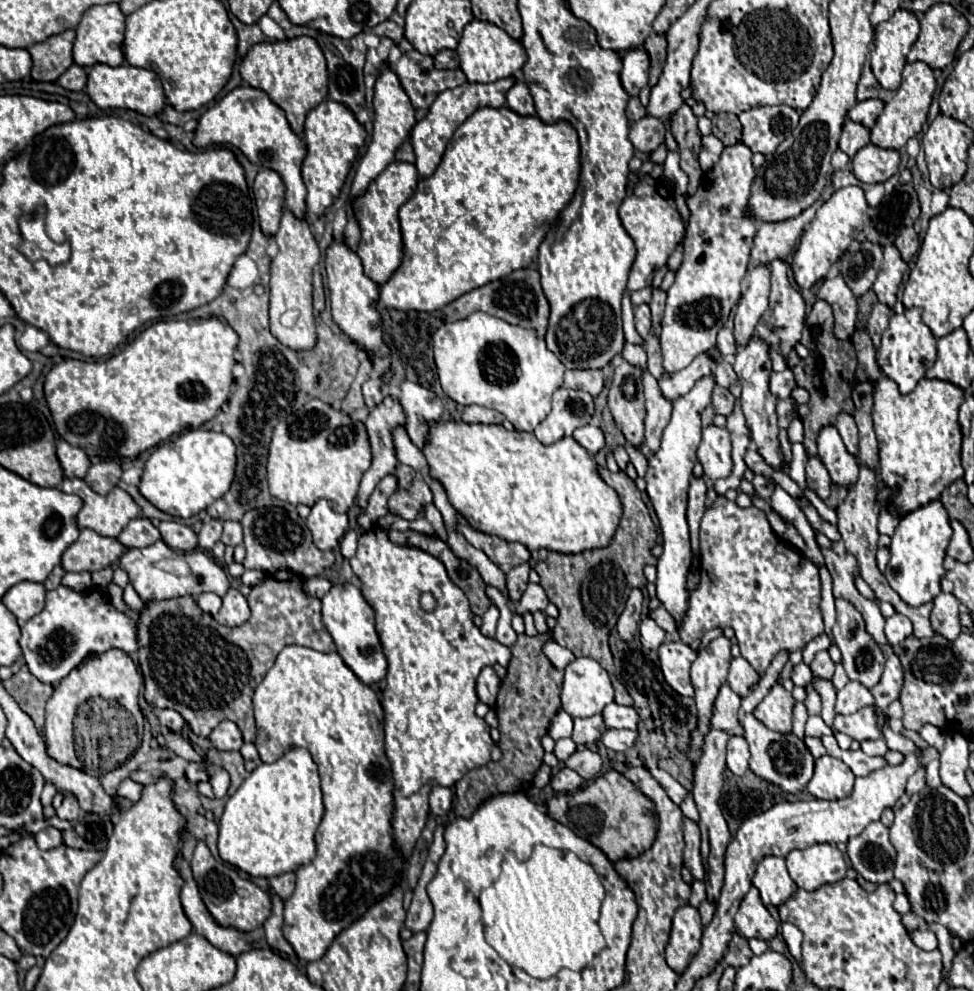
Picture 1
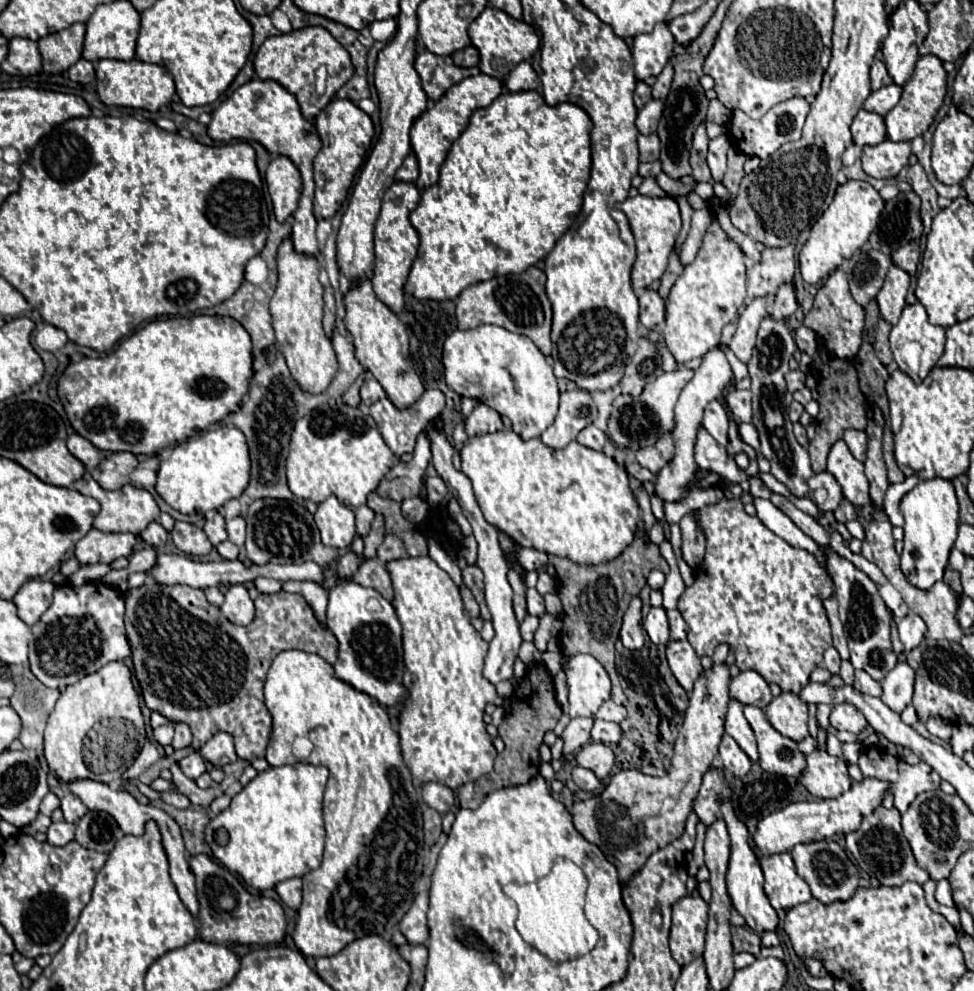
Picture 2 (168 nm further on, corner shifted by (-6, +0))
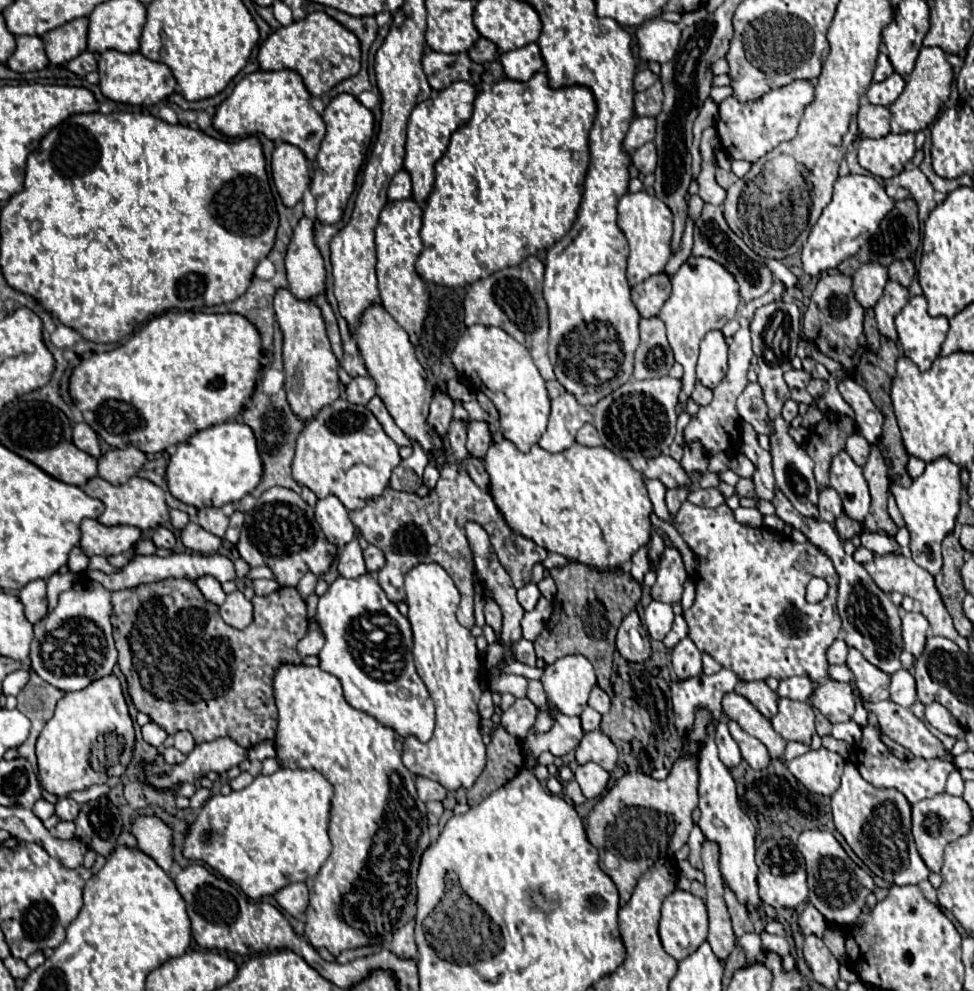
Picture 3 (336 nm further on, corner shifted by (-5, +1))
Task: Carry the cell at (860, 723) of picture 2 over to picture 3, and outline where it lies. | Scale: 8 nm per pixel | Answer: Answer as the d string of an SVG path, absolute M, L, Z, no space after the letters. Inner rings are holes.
M684 501L672 525L698 559L696 599L694 605L684 611L684 619L690 627L688 637L694 641L698 651L712 655L722 667L734 671L740 681L768 677L787 679L794 675L816 679L818 684L824 685L824 691L816 691L816 696L810 697L811 703L830 723L850 721L854 715L854 697L850 685L836 683L826 677L826 649L840 633L840 617L836 611L838 575L832 567L832 561L824 553L818 553L818 549L814 549L814 545L808 541L796 543L786 539L784 533L772 533L766 527L748 527L738 523L728 505L708 509ZM810 577L822 577L826 583L830 583L826 599L816 605L810 605L804 599Z

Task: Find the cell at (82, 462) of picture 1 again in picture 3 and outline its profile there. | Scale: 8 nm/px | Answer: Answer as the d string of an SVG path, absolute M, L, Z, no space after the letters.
M78 423L74 425L74 433L72 433L72 441L80 451L86 451L92 457L100 457L100 445L98 445L98 435L86 425L86 423Z

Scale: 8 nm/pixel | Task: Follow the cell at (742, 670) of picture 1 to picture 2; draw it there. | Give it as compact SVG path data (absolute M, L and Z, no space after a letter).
M745 670L737 678L733 678L729 690L731 690L731 698L739 700L741 704L757 706L761 710L765 710L773 698L769 684L753 670Z

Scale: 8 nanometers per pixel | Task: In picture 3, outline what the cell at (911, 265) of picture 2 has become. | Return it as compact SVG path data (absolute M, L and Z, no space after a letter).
M910 259L906 261L894 261L890 267L888 267L888 275L892 281L898 281L900 285L910 285L910 281L914 279L916 275L916 269L914 269L914 263Z

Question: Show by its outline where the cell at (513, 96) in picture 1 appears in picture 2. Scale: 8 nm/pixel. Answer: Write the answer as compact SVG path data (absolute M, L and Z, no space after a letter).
M521 62L519 66L515 66L511 70L511 74L507 76L507 88L511 92L521 92L521 90L541 90L541 82L537 72L533 70L531 62Z

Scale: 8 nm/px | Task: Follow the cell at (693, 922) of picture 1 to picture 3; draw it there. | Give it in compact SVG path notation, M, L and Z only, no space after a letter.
M676 889L666 897L660 917L660 939L676 961L692 955L708 933L708 915L702 899Z

